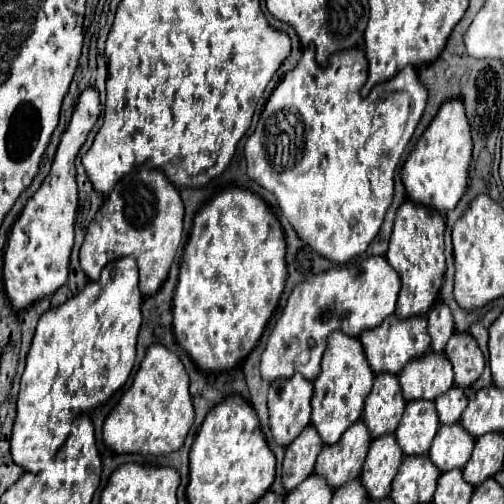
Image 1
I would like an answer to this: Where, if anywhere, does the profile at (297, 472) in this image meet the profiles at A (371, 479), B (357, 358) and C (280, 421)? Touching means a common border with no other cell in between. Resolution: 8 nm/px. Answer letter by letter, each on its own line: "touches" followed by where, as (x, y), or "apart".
A: apart
B: touches (318, 432)
C: touches (297, 435)

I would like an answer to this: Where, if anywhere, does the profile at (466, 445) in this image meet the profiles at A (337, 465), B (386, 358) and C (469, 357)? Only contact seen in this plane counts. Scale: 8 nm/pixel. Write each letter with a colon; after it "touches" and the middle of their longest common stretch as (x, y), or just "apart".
A: apart
B: apart
C: apart

